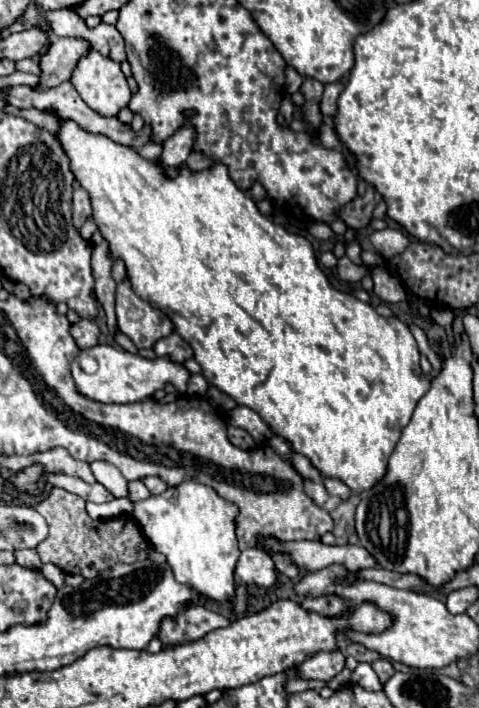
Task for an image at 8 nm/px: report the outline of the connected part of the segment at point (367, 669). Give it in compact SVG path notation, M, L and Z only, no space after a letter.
M357 664L357 668L351 672L351 682L369 691L379 691L383 688L371 664Z

